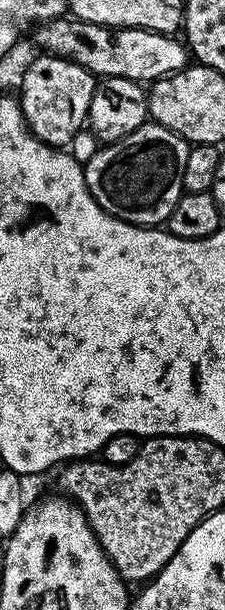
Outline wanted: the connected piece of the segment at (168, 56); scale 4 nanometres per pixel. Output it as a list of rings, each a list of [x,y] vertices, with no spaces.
[[[62,17],[40,24],[34,31],[37,32],[33,39],[44,54],[58,55],[83,65],[94,77],[123,77],[152,85],[156,79],[165,79],[191,63],[191,52],[180,38],[142,27],[104,27],[76,17]]]

